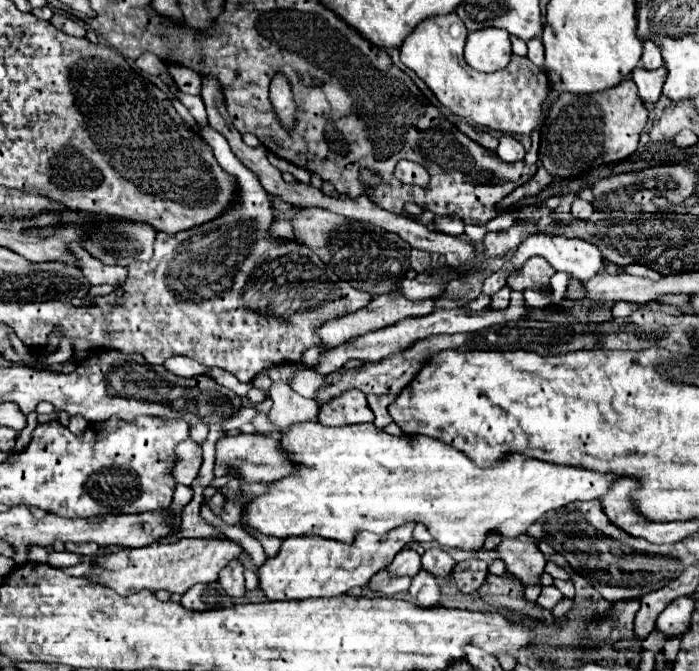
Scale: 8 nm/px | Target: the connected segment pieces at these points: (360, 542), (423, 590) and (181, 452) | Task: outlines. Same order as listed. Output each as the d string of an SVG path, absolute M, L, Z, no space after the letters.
M401 526L401 530L391 530L383 536L361 532L357 534L357 542L353 546L345 542L329 542L323 538L287 538L281 544L279 554L269 558L257 570L259 588L271 602L347 594L347 590L353 586L367 586L375 572L389 566L395 554L411 542L413 528L415 526Z
M421 570L411 586L409 586L409 594L415 598L415 602L423 608L433 608L439 604L439 598L441 598L441 592L439 592L439 584L435 580L435 576L429 576L429 572Z
M191 438L183 440L175 448L175 466L171 470L171 476L175 478L175 484L191 486L193 480L199 474L201 468L201 446L195 444Z

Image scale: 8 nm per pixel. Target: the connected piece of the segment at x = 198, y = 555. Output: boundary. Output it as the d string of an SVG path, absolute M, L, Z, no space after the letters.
M181 538L173 544L151 542L143 548L123 548L115 554L105 554L93 560L93 568L87 574L91 582L115 590L119 596L129 596L139 590L167 590L171 594L185 594L193 584L215 582L221 568L233 558L241 556L241 546L231 540L201 540Z

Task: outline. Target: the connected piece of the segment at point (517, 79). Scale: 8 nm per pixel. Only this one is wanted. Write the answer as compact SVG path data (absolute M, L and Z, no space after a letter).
M457 14L429 16L417 24L413 32L401 44L401 62L411 68L433 90L437 100L453 114L465 120L473 120L479 126L503 134L531 134L543 120L541 104L551 92L545 70L537 68L529 58L513 56L507 68L481 74L467 66L463 60L463 44L467 38L465 24Z

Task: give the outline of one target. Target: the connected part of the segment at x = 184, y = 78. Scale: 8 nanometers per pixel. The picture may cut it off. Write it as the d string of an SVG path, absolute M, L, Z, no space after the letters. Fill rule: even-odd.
M167 64L171 76L179 84L179 90L185 94L199 94L201 92L201 76L193 74L193 70L185 70L183 66L177 64Z

